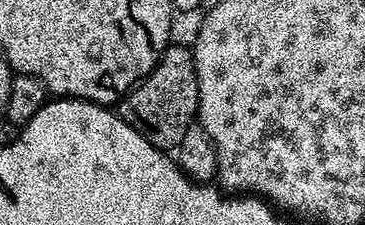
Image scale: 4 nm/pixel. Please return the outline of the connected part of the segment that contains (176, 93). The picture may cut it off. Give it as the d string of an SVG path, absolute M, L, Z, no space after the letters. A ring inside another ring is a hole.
M169 44L157 67L116 103L115 110L152 146L166 152L176 151L179 140L183 140L187 128L191 128L197 118L197 70L193 67L192 49L188 45Z

